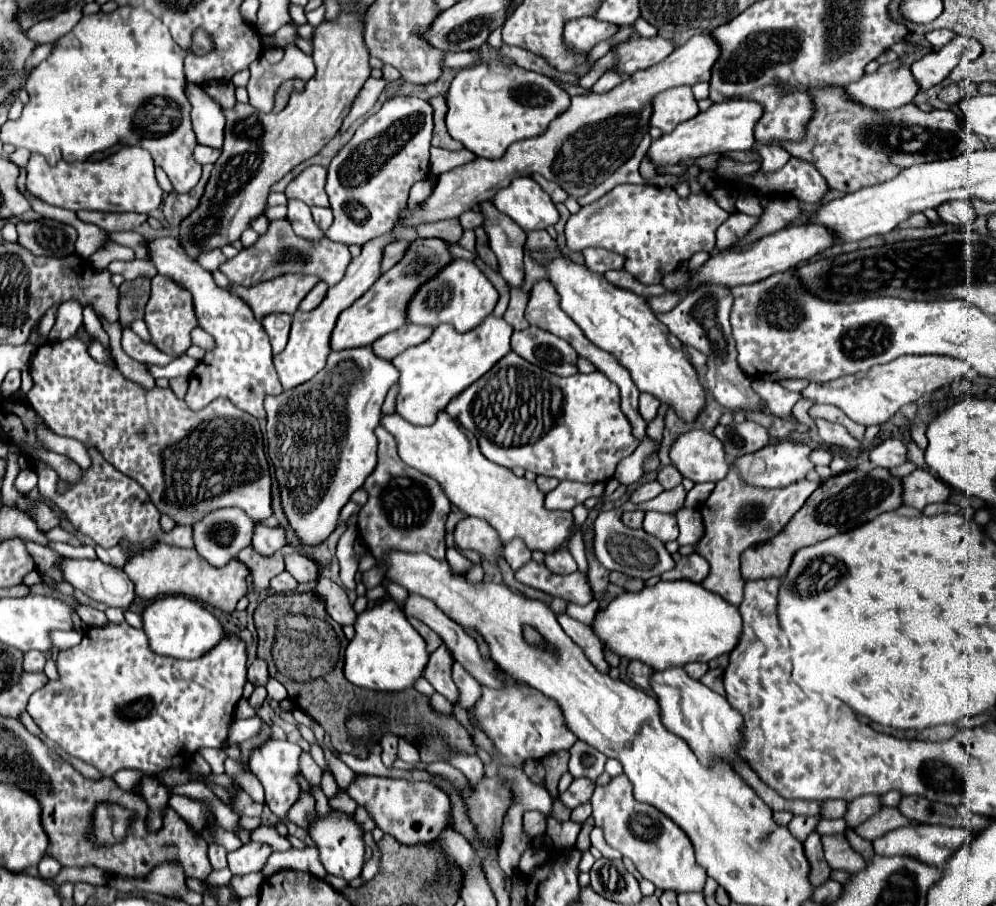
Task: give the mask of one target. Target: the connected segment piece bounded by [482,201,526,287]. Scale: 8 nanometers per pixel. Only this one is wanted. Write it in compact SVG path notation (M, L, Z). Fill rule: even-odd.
M490 201L482 203L482 213L486 217L486 233L490 237L490 247L498 257L500 275L510 287L524 285L524 243L526 233L506 215L498 213Z

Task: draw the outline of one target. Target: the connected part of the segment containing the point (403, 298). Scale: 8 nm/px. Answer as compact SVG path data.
M436 237L414 239L408 245L406 255L390 271L386 271L374 283L374 287L370 287L370 291L366 291L366 295L362 295L362 299L358 299L352 307L348 307L346 311L340 313L336 329L332 333L332 341L330 341L332 351L372 345L382 335L406 325L408 323L406 305L410 305L410 295L414 295L414 291L418 291L418 287L422 287L422 283L426 283L426 279L430 279L430 275L438 275L438 271L442 271L442 267L446 267L446 263L450 263L450 259L454 259L454 257L452 257L450 245L446 241L436 239Z

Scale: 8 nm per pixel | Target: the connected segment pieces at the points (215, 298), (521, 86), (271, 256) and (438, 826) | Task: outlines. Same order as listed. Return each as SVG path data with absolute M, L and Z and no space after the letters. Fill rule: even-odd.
M162 237L148 241L150 261L156 265L160 275L166 275L178 281L180 287L192 293L194 309L200 319L200 327L210 333L216 341L216 349L208 351L206 357L198 363L194 373L190 375L190 387L186 393L186 403L190 409L204 409L218 397L230 399L242 411L248 411L256 419L266 417L264 397L280 395L282 385L274 371L272 363L272 347L270 339L262 327L262 323L254 317L252 309L228 289L220 289L210 271L202 269L198 261L190 259L184 247L174 237Z
M484 61L462 69L446 91L446 127L476 157L500 159L508 145L542 135L548 123L570 105L570 95L546 75L520 69L510 61Z
M276 219L276 221L270 221L268 231L264 235L260 235L254 245L242 249L236 257L224 261L220 265L220 271L234 285L256 285L256 283L274 279L274 277L284 275L284 273L318 275L322 281L334 285L346 273L346 267L348 267L350 259L352 259L350 251L344 243L334 243L326 237L320 243L304 241L298 235L294 235L288 219Z
M356 775L346 793L368 811L374 819L376 827L384 833L392 835L396 841L404 845L414 845L422 841L432 841L448 821L450 801L444 791L432 787L426 781L406 781L406 779L388 779L388 777L374 777L374 775Z

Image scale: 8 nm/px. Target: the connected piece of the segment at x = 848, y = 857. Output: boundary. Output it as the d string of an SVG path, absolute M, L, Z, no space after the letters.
M822 835L822 845L824 845L824 857L830 869L854 873L866 867L864 857L850 847L844 835Z

